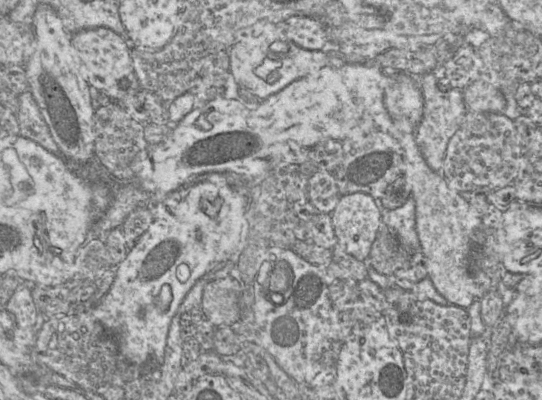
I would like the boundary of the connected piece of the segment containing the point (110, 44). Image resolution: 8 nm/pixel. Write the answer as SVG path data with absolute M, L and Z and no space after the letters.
M99 27L71 35L71 43L80 63L81 73L90 86L104 92L117 103L141 89L134 72L132 50L119 34Z

